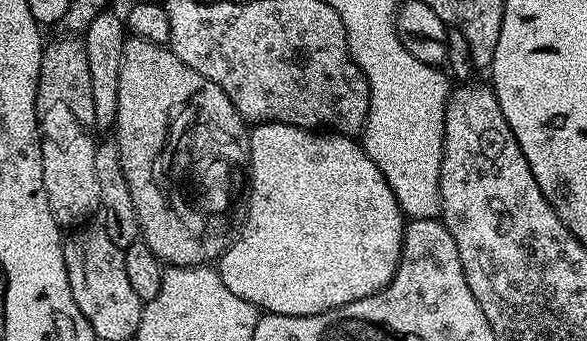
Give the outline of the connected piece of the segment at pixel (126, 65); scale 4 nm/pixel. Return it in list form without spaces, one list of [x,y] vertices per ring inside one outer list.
[[[127,37],[120,60],[120,92],[118,93],[118,121],[116,123],[118,135],[116,135],[116,141],[120,148],[124,180],[128,180],[132,192],[132,204],[136,204],[141,241],[146,242],[148,248],[152,248],[152,252],[162,263],[172,266],[205,266],[221,259],[224,253],[224,242],[222,246],[221,237],[215,236],[213,240],[208,240],[204,244],[204,242],[196,240],[194,234],[180,232],[176,228],[174,216],[166,210],[166,206],[162,204],[162,200],[160,200],[160,196],[154,190],[154,184],[150,180],[152,160],[160,148],[162,134],[164,134],[164,120],[166,120],[168,104],[174,104],[180,96],[186,96],[190,90],[196,90],[198,86],[200,86],[200,72],[196,72],[196,68],[188,68],[188,64],[184,64],[184,60],[180,60],[170,51],[169,45],[157,46],[155,42],[149,42],[143,38]]]

